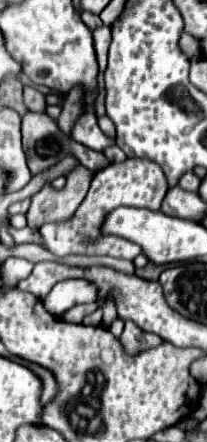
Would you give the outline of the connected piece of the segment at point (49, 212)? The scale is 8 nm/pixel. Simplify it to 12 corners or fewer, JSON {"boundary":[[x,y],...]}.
{"boundary":[[77,166],[61,190],[31,198],[27,226],[67,220],[83,202],[91,170]]}

